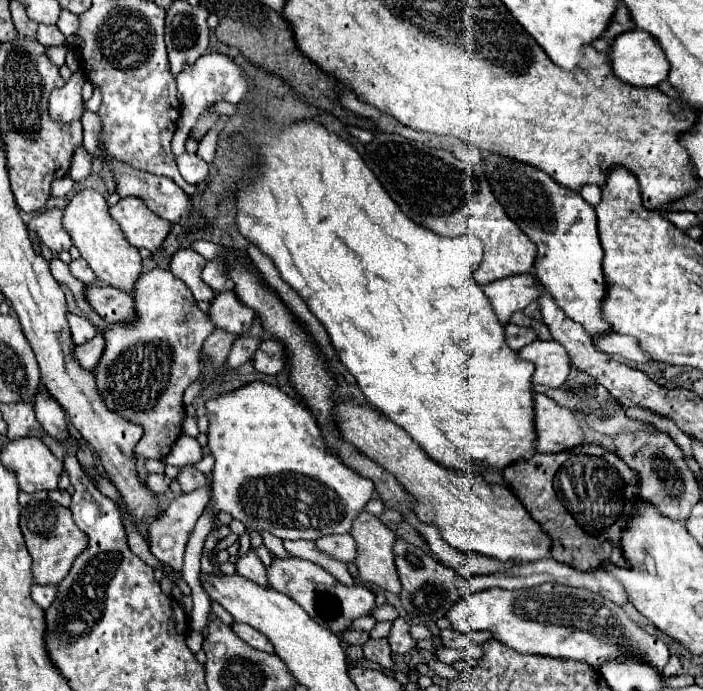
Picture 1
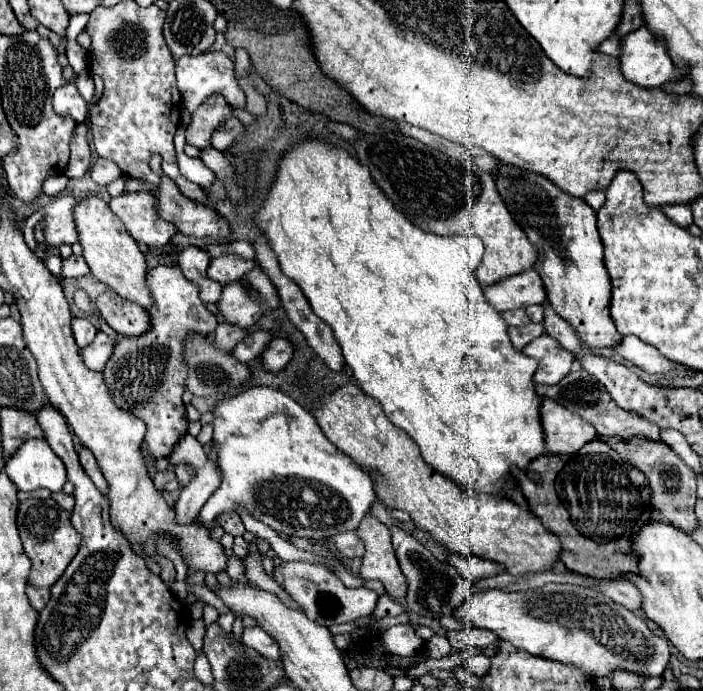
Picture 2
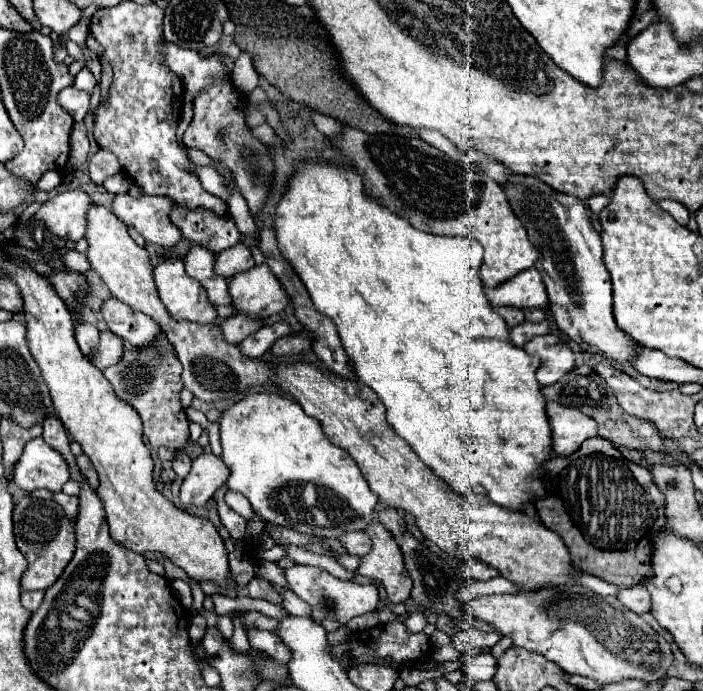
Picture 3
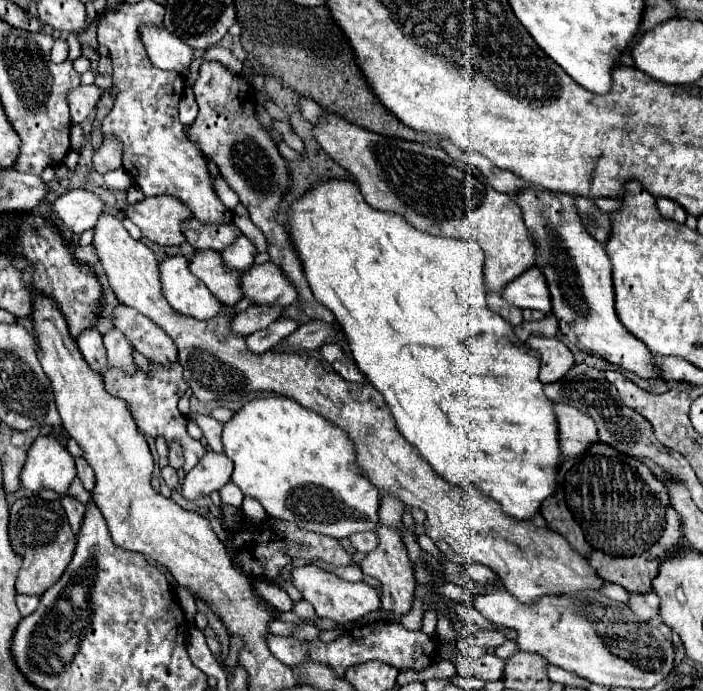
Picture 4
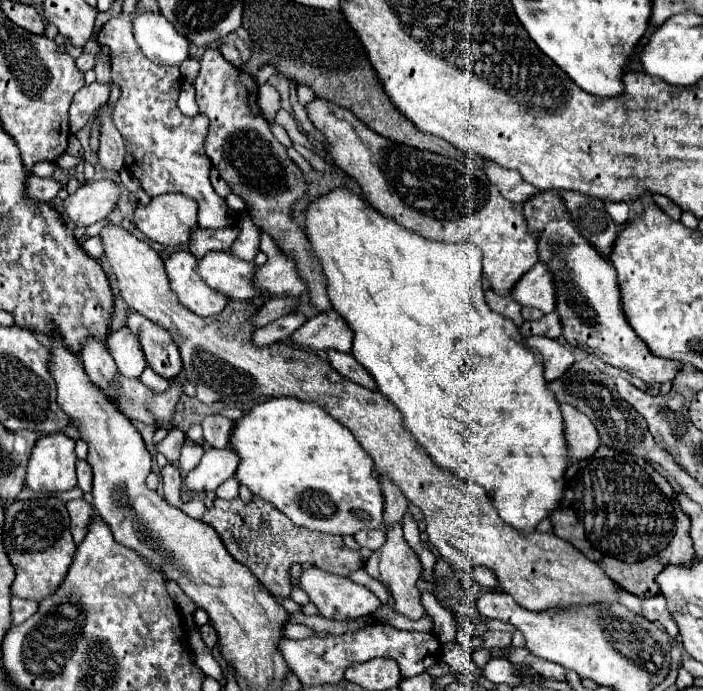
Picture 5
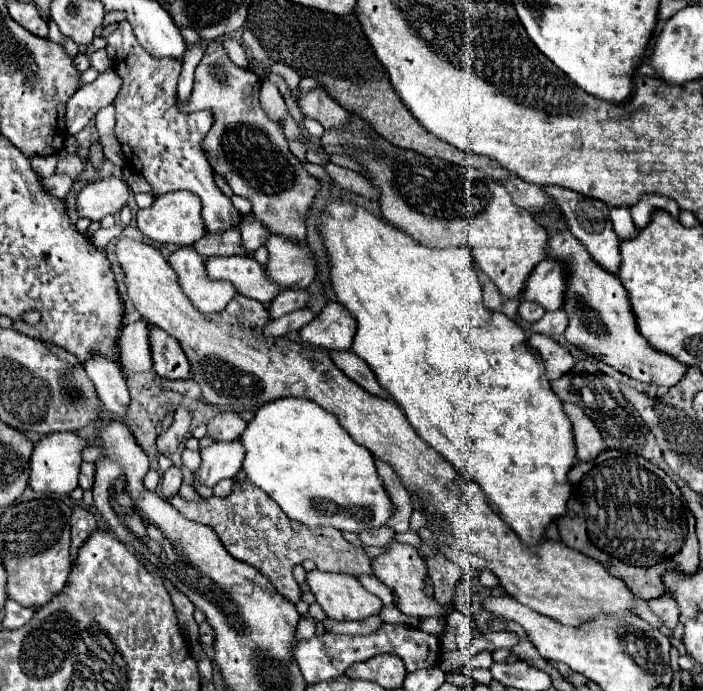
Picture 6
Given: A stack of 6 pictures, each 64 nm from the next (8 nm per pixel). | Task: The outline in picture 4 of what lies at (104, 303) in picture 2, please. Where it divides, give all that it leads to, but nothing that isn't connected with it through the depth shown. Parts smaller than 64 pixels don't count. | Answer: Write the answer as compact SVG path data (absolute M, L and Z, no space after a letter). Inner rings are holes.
M120 304L114 310L114 324L120 332L128 336L128 340L132 340L134 348L140 354L144 354L152 364L172 366L178 360L176 346L168 338L168 334L134 308Z

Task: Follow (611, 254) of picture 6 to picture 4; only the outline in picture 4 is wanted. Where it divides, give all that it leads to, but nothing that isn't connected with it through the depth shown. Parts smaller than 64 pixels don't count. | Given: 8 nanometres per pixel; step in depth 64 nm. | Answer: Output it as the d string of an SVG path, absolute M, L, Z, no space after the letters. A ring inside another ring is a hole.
M576 196L574 198L574 206L578 210L578 216L584 224L584 228L588 230L590 236L594 236L600 244L604 244L610 236L610 220L608 214L602 212L592 198L584 198L584 196Z

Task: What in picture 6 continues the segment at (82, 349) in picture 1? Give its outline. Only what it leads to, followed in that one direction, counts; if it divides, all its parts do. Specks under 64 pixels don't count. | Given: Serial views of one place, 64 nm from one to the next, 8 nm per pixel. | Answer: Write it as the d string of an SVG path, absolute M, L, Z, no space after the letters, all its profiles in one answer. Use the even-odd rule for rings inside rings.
M140 318L124 326L120 336L120 364L124 376L134 376L148 372L152 368L152 350L150 350L150 332L148 320Z

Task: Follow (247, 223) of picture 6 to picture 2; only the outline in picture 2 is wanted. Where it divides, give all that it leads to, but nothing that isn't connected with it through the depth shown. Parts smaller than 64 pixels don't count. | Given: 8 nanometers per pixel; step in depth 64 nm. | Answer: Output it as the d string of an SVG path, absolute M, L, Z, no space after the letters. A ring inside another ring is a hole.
M222 254L210 262L208 268L208 278L220 282L226 286L232 280L238 280L238 276L244 276L256 266L254 260L244 260L238 254Z

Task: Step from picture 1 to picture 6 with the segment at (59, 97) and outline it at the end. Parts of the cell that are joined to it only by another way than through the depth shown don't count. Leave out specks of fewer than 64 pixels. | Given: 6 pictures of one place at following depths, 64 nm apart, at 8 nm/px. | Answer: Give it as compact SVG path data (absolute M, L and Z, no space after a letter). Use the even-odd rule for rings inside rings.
M114 66L102 72L96 82L76 90L66 102L66 128L68 134L80 132L100 108L114 102L122 88L122 78L116 74Z

